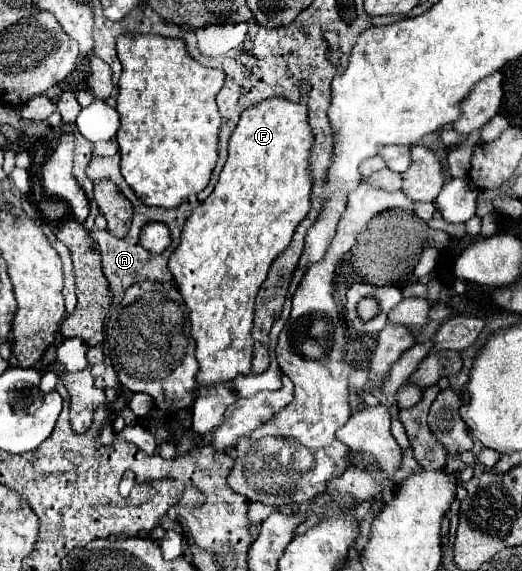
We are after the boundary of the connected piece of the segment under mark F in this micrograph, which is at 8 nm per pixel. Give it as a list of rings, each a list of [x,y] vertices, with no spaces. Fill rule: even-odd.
[[[271,97],[247,109],[241,115],[237,129],[229,141],[229,157],[219,175],[213,193],[193,209],[185,219],[181,243],[169,257],[169,271],[173,273],[177,289],[185,299],[191,315],[191,335],[197,343],[195,355],[199,361],[199,385],[219,385],[233,381],[239,373],[249,375],[253,357],[253,305],[261,283],[277,255],[281,255],[297,225],[311,209],[313,177],[309,173],[309,157],[313,147],[313,133],[309,127],[307,105]]]

